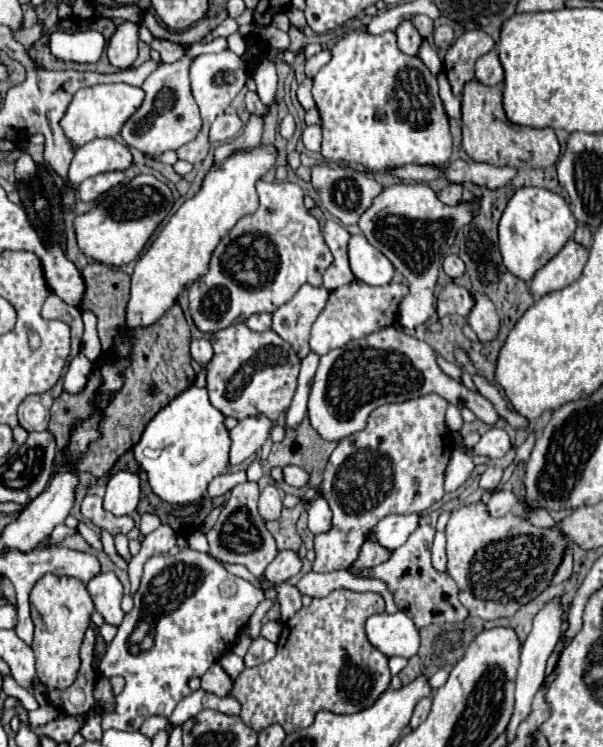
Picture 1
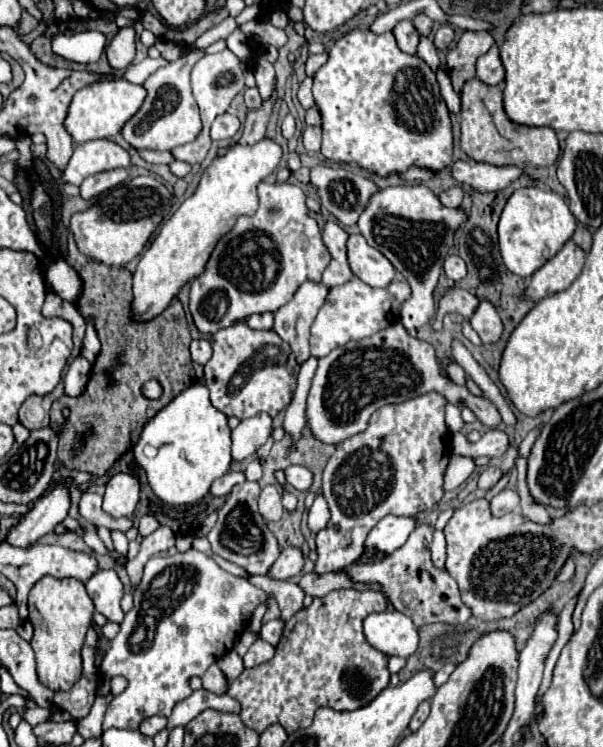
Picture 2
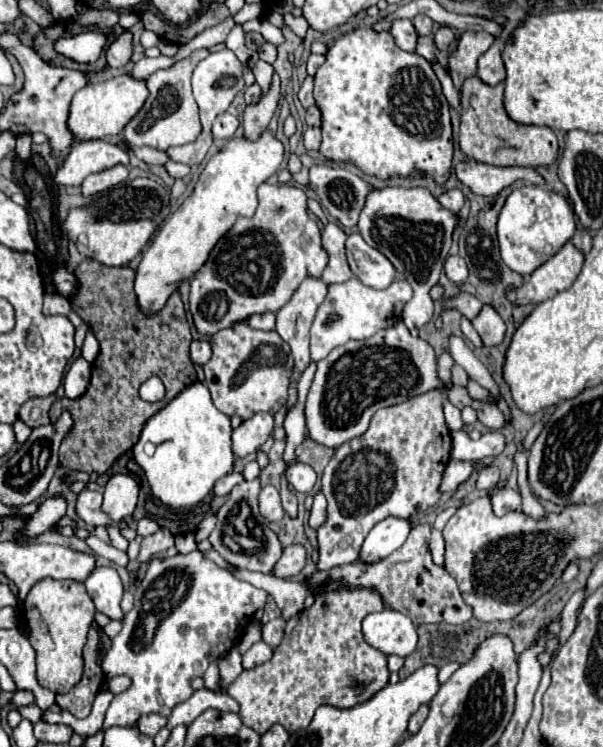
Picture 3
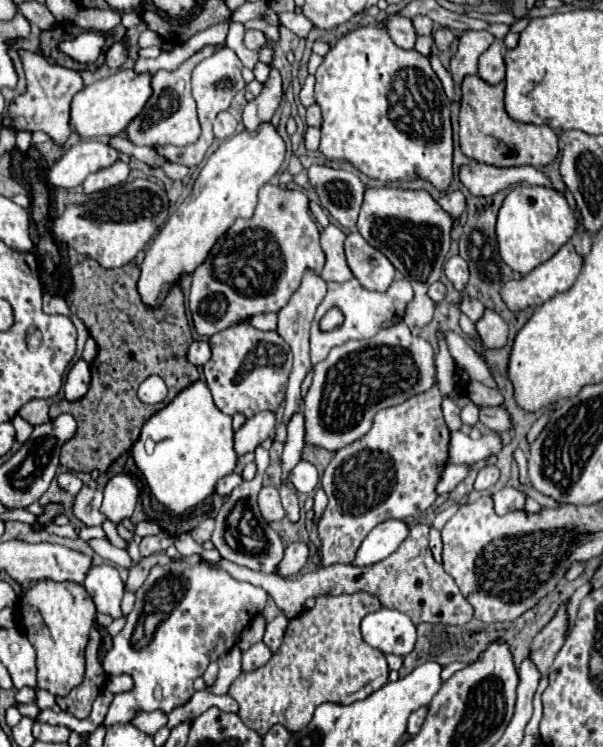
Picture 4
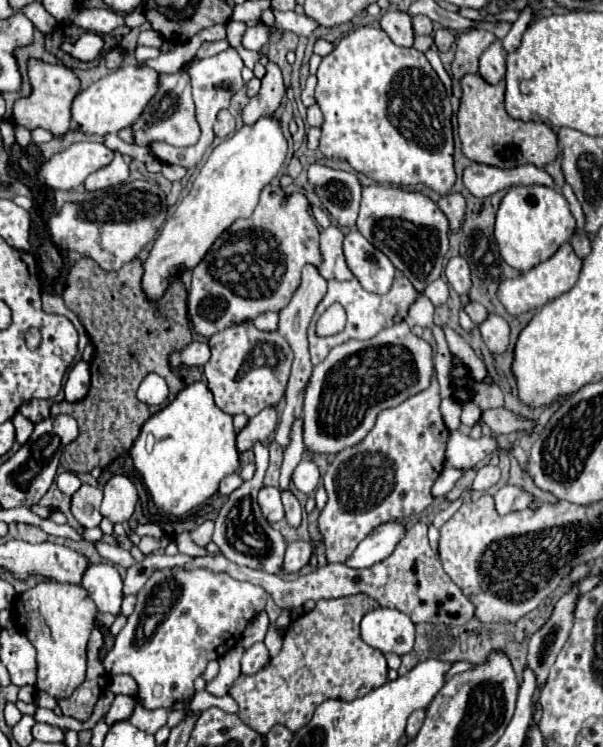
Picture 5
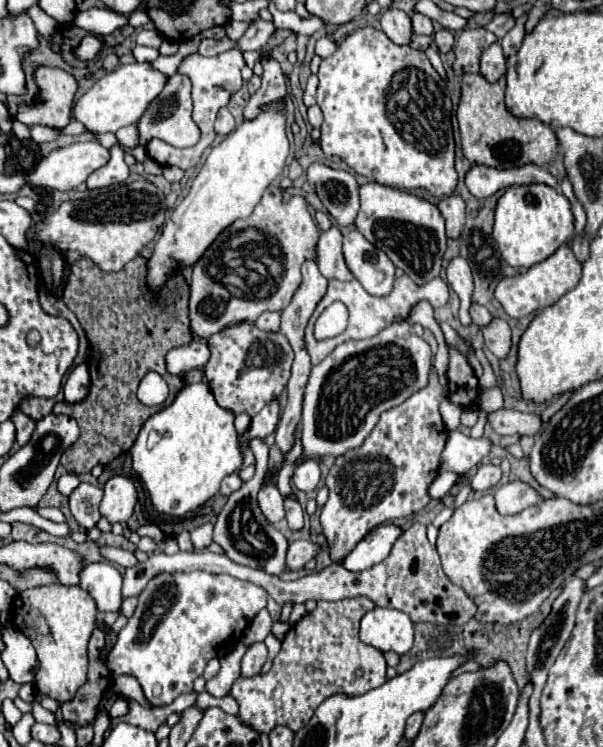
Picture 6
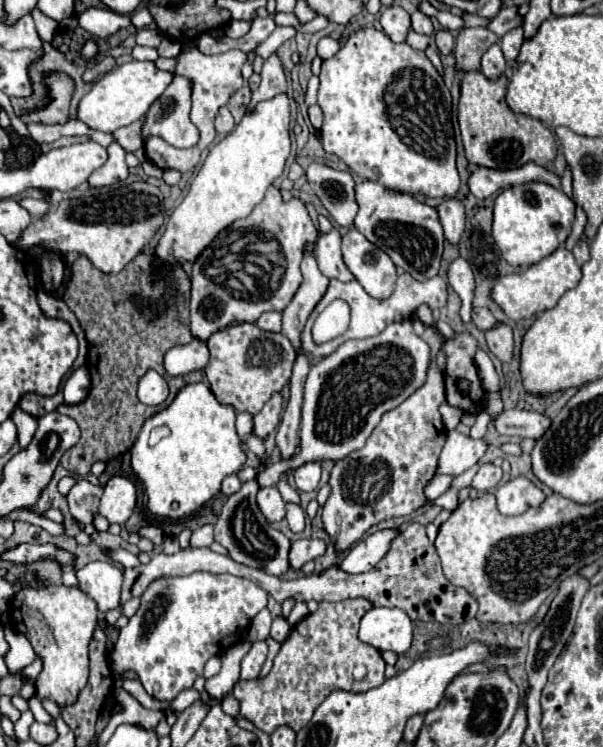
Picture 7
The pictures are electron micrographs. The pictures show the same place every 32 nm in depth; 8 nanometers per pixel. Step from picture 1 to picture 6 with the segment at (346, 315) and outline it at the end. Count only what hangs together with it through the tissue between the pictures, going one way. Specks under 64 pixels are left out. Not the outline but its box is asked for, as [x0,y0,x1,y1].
[306,274,448,364]

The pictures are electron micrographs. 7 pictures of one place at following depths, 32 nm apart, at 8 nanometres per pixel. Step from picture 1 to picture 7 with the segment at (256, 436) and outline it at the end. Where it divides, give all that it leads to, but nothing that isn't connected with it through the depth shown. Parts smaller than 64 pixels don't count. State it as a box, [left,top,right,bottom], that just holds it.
[252,394,282,438]

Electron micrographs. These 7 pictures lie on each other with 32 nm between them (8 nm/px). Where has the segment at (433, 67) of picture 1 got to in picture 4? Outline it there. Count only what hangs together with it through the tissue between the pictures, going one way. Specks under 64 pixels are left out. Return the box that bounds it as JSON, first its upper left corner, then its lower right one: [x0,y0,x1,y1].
[416,36,434,58]

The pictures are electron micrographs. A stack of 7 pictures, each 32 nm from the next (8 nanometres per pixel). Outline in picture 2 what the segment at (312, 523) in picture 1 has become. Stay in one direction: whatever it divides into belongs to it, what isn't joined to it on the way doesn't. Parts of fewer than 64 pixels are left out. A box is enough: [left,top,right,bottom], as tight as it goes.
[308,494,330,534]

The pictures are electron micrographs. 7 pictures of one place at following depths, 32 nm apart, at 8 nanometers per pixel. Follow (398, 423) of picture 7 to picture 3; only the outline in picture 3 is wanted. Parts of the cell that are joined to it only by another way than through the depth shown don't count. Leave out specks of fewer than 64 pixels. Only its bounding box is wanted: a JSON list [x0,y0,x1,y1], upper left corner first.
[316,390,452,570]

